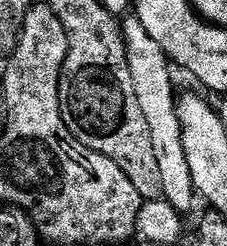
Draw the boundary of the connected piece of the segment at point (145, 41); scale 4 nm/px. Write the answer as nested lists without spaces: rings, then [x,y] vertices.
[[[134,16],[125,17],[122,22],[122,33],[130,84],[134,84],[134,96],[138,96],[138,108],[142,108],[142,116],[146,116],[146,128],[150,128],[150,144],[154,144],[154,157],[158,159],[163,199],[179,214],[186,214],[194,200],[196,201],[196,193],[189,165],[186,164],[185,149],[182,148],[180,121],[176,112],[178,90],[172,87],[174,67],[162,52],[162,48],[158,48],[158,44],[146,33],[142,20]]]

